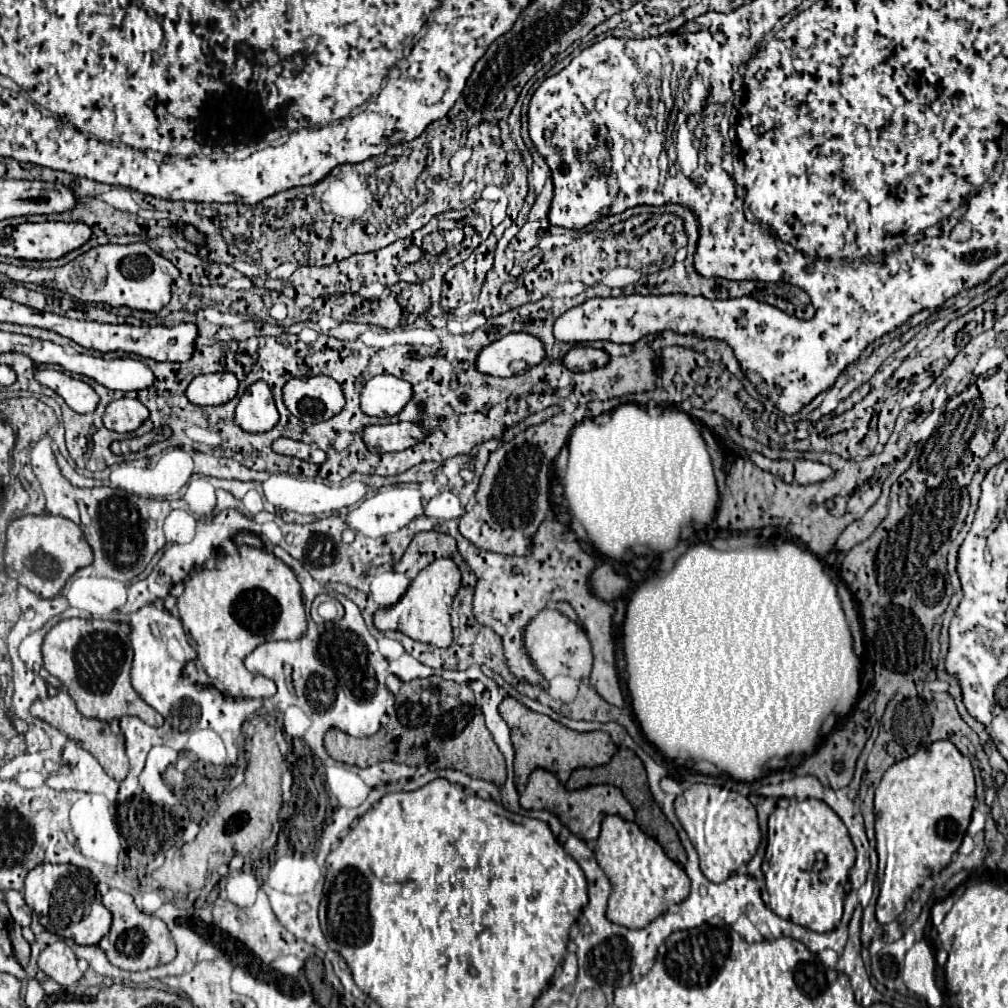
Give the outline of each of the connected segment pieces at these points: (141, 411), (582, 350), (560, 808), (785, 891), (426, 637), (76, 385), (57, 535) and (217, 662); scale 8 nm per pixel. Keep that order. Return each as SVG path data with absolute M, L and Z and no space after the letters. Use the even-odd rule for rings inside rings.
M115 399L107 405L103 423L107 429L117 433L129 433L141 427L141 423L149 417L149 409L137 399Z
M575 347L563 357L563 363L571 371L591 371L595 367L605 367L609 363L609 353L593 347Z
M535 769L531 773L529 783L527 783L525 791L521 793L519 805L523 809L545 809L549 813L555 813L559 817L559 821L575 835L583 835L585 831L591 829L591 837L581 837L583 841L595 841L599 837L599 825L601 825L601 819L605 815L619 815L625 821L633 821L633 817L635 817L631 805L627 803L627 799L623 797L623 793L617 787L613 787L613 785L591 785L585 789L567 791L557 781L557 777L545 769Z
M819 799L793 801L787 809L777 807L768 819L767 853L761 869L764 875L766 890L769 891L769 905L775 915L789 919L795 925L807 927L815 933L825 933L837 927L843 915L845 898L844 886L848 881L849 869L855 863L855 847L849 839L847 827L839 815Z
M437 559L425 567L409 585L407 593L391 607L379 609L375 615L375 627L381 631L401 631L415 641L429 643L447 649L453 643L453 629L449 621L451 601L461 585L461 573L451 559Z
M53 369L37 371L37 381L53 389L57 395L61 395L65 403L77 413L93 413L99 403L99 395L93 391L91 385L63 371L53 371Z
M25 515L25 517L19 517L19 519L15 519L15 521L11 521L11 523L9 523L9 529L7 529L7 547L5 547L5 571L7 571L7 575L9 575L9 577L17 579L23 587L27 587L29 591L33 591L35 595L39 595L39 597L43 597L43 599L53 599L53 597L57 597L57 595L61 593L61 589L65 587L65 583L69 581L69 577L71 577L77 569L87 567L87 565L91 565L91 563L93 563L93 551L91 551L91 547L89 547L89 543L87 543L87 539L85 539L85 535L83 535L81 527L79 527L79 525L75 525L73 521L65 519L65 517L55 517L55 515ZM45 557L49 557L49 559L51 559L47 569L43 569L43 567L41 567L41 565L43 565L43 561L41 561L41 559L45 559Z
M241 547L235 555L223 555L215 569L203 569L185 581L185 593L177 599L179 617L197 645L199 661L205 673L225 685L225 691L233 697L271 697L277 689L267 677L253 675L243 665L243 659L265 641L295 641L307 633L307 615L303 607L301 587L293 571L279 561L273 553L265 553L253 547Z

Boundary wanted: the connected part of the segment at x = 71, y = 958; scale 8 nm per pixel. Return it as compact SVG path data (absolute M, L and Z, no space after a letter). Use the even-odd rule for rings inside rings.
M55 941L47 945L39 953L39 969L55 979L59 985L73 985L81 979L81 971L77 967L77 957L73 949L65 941Z

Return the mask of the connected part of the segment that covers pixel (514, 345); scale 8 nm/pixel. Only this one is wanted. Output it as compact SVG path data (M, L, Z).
M509 333L487 345L477 357L477 369L495 377L511 377L511 363L525 361L529 367L545 359L545 347L539 337L529 333Z

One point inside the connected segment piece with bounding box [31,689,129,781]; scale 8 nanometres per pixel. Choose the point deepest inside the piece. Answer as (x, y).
(60, 712)

